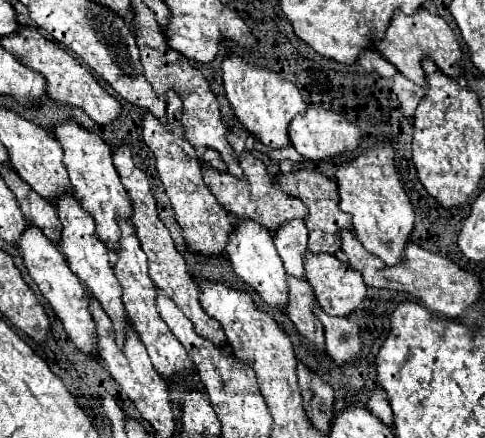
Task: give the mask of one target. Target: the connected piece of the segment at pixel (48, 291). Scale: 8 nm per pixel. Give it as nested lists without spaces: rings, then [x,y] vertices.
[[[27,223],[27,229],[21,233],[17,247],[21,249],[23,255],[23,263],[31,275],[31,279],[37,283],[39,291],[43,293],[43,297],[49,301],[49,305],[53,307],[53,311],[57,313],[57,317],[61,319],[65,331],[69,333],[69,337],[73,339],[73,343],[87,355],[95,357],[97,355],[97,339],[95,339],[95,327],[93,327],[93,319],[91,319],[91,311],[85,299],[85,287],[79,283],[77,275],[69,269],[67,259],[63,257],[63,253],[55,247],[55,243],[51,243],[49,237],[45,237],[45,233]]]

